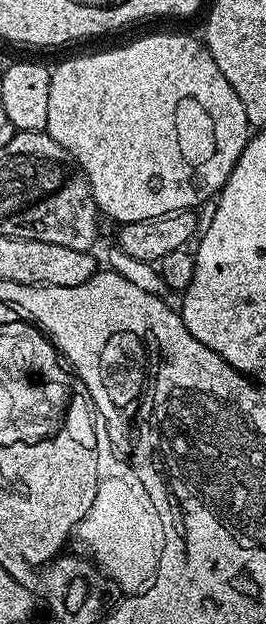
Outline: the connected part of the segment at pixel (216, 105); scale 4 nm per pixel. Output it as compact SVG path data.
M151 33L148 37L139 37L136 41L121 46L120 49L107 49L104 53L91 53L88 57L71 57L51 69L49 119L45 132L78 163L79 170L87 176L95 205L104 218L112 217L115 223L133 223L141 219L164 217L167 213L179 213L183 209L194 210L195 205L202 201L210 202L218 194L229 179L237 159L241 159L241 151L249 140L245 107L241 99L237 99L237 91L233 91L229 79L221 75L221 67L213 63L213 55L206 44L198 36L195 37L190 37L187 33Z

